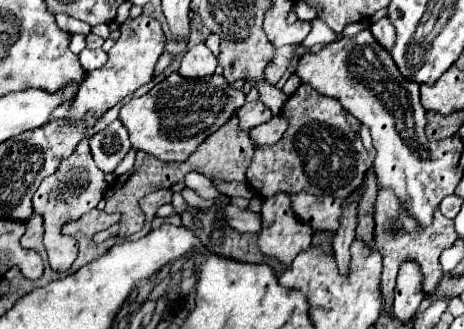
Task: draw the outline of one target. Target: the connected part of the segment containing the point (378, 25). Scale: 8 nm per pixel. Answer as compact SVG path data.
M380 18L380 20L372 22L370 32L380 46L384 46L386 50L392 50L392 46L394 46L394 26L390 24L388 18Z

